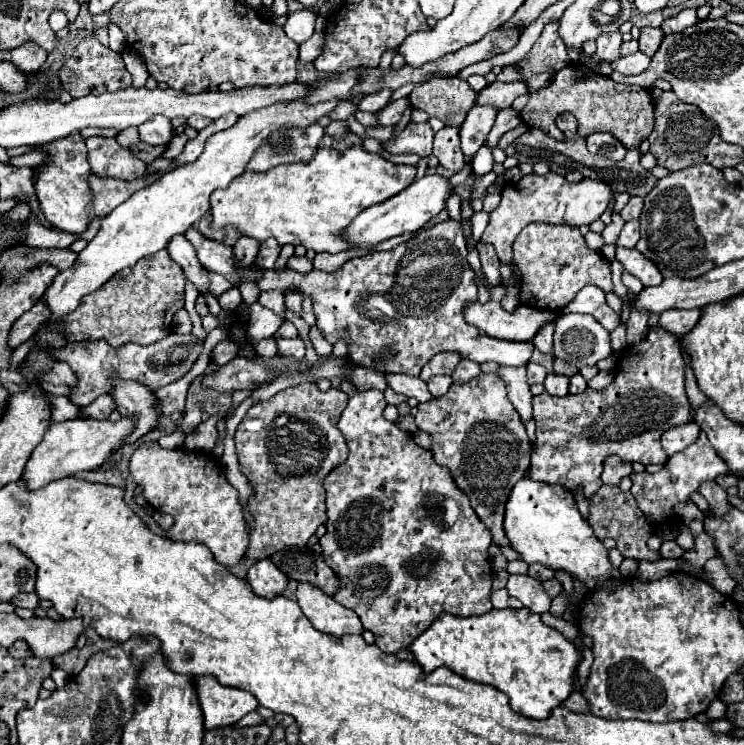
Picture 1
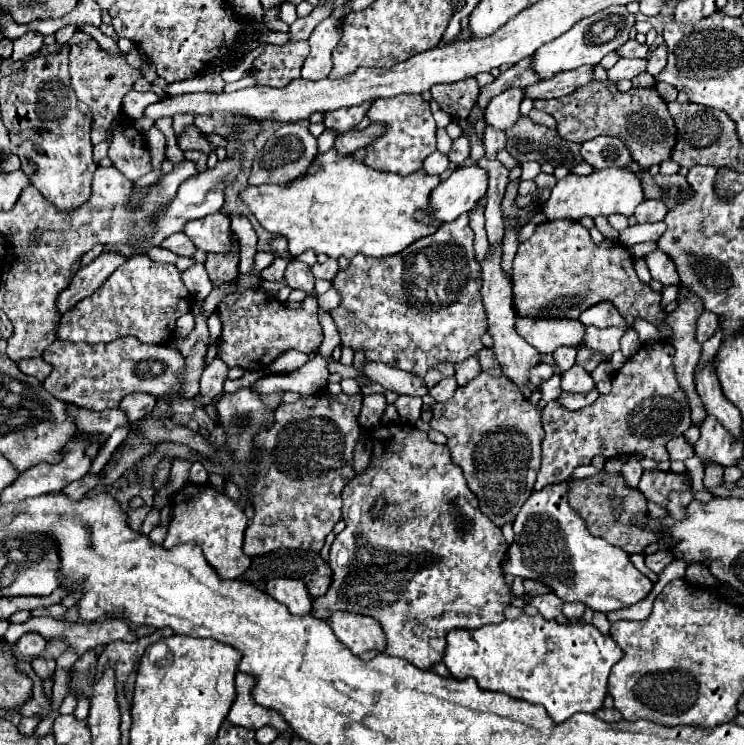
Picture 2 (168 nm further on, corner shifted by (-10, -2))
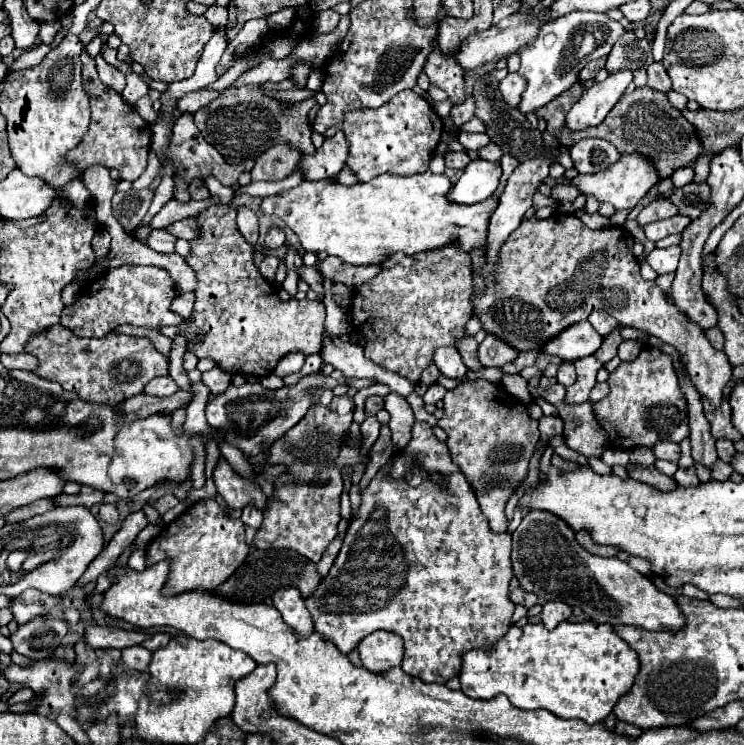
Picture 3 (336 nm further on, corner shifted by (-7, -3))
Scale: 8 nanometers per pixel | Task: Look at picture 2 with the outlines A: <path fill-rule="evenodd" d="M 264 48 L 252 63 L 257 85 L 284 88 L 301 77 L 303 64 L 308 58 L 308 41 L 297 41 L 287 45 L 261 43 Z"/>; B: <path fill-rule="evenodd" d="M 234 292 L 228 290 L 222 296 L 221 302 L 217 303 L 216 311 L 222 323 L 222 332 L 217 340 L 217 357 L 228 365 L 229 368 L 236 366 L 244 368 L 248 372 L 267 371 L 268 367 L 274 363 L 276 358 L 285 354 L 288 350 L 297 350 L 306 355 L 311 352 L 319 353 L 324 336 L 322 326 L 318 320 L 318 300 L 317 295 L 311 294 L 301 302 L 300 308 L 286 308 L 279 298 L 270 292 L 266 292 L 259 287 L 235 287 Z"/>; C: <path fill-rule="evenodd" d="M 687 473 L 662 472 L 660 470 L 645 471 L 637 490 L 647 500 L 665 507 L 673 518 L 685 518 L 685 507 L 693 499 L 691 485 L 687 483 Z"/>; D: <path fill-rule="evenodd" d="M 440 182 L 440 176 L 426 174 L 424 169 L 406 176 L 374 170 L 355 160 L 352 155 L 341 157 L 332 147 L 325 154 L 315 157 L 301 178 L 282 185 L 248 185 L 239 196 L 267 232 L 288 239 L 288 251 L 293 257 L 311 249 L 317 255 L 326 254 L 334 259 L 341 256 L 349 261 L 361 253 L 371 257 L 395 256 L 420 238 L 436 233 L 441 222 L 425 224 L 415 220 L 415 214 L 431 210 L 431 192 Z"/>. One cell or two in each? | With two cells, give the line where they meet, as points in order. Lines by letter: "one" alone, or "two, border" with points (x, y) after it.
A: one
B: one
C: two, border (690, 489), (671, 490), (666, 495), (665, 506)
D: one

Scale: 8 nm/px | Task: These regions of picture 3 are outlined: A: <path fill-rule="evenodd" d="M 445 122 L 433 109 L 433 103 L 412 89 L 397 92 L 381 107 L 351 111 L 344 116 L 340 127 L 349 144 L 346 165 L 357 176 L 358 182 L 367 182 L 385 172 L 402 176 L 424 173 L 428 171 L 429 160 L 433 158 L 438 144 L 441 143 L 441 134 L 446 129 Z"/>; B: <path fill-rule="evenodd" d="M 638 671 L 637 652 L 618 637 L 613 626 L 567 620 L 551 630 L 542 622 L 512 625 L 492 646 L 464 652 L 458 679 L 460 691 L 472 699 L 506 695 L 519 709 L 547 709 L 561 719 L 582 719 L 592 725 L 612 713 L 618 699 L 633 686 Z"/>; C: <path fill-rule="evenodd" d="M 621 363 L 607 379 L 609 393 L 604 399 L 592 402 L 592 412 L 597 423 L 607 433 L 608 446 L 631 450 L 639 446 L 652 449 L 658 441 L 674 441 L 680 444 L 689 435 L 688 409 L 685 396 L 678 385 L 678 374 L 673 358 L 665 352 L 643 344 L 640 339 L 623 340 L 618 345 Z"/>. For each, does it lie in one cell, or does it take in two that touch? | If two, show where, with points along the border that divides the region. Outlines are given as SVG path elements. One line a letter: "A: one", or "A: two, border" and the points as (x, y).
A: one
B: one
C: two, border (645, 345), (633, 360), (623, 360), (621, 362)

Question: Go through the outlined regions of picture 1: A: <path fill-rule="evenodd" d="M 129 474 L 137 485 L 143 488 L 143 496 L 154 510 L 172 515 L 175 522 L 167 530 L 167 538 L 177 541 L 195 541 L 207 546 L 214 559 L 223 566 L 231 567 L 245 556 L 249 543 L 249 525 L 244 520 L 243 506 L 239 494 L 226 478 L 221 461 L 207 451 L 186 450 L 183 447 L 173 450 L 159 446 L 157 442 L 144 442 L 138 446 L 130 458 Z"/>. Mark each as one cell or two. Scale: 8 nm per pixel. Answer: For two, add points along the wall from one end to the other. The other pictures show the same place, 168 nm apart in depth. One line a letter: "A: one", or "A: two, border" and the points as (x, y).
A: one

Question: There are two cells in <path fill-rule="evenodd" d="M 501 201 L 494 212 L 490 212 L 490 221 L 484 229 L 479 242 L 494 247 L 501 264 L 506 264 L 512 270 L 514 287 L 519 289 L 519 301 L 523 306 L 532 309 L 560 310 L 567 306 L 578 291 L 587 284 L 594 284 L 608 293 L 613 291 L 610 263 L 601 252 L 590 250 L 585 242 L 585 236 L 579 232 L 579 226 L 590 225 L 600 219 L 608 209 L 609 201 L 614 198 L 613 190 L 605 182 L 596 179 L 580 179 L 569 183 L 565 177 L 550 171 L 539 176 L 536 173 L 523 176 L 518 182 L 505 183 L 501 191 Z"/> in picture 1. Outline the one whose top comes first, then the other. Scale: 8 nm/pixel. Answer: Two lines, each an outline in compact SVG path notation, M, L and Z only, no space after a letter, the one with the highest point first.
M550 171L539 176L536 173L523 176L518 182L505 183L501 191L501 201L494 212L490 212L490 221L484 229L479 242L494 247L501 264L506 264L512 270L514 287L522 286L518 265L513 259L513 242L516 241L520 231L533 223L544 221L554 225L568 225L579 227L590 225L600 219L603 212L608 209L609 201L614 198L613 190L605 182L596 179L580 179L576 183L569 183L565 177Z
M533 221L525 226L516 241L513 242L513 259L521 276L522 286L519 289L519 301L523 306L530 306L532 309L540 310L560 310L567 306L578 291L582 290L587 284L594 284L608 293L613 291L611 280L610 263L601 252L590 250L585 242L585 236L580 234L578 227L568 225L554 225L544 221Z

